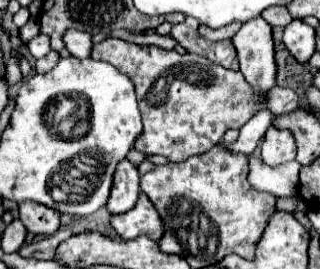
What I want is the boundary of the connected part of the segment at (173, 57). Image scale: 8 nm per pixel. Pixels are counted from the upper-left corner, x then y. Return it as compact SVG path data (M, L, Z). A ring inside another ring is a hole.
M109 38L109 40L93 46L91 58L105 60L105 62L113 64L115 68L119 68L123 74L131 76L131 80L135 82L139 110L143 114L141 116L143 118L143 136L139 138L137 150L145 152L145 154L161 154L161 156L169 158L171 162L183 162L189 156L207 152L209 148L213 148L215 144L219 144L223 140L223 134L229 128L239 130L249 118L253 118L261 110L271 110L275 116L281 116L281 114L291 114L301 108L299 96L291 88L275 86L267 94L259 96L247 84L247 80L243 78L241 72L223 68L199 54L183 54L181 56L175 50L163 50L157 46L137 46L137 44L119 40L119 38Z

